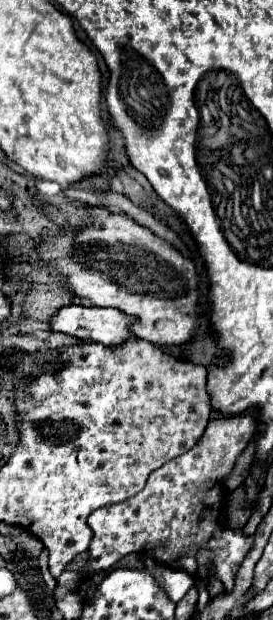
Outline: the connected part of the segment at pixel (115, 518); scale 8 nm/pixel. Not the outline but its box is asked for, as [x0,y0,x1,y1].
[87,415,257,591]

